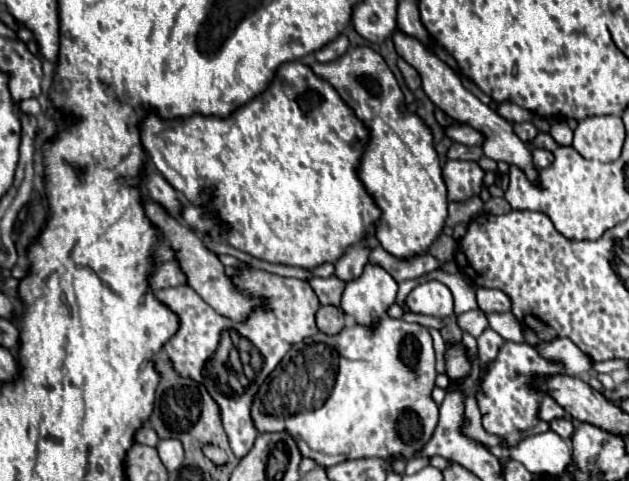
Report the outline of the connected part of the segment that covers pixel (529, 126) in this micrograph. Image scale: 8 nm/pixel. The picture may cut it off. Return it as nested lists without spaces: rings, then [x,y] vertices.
[[[526,121],[526,123],[516,123],[516,125],[514,125],[514,133],[516,133],[524,143],[528,143],[528,141],[532,141],[532,139],[538,135],[538,129],[534,127],[534,123]]]

